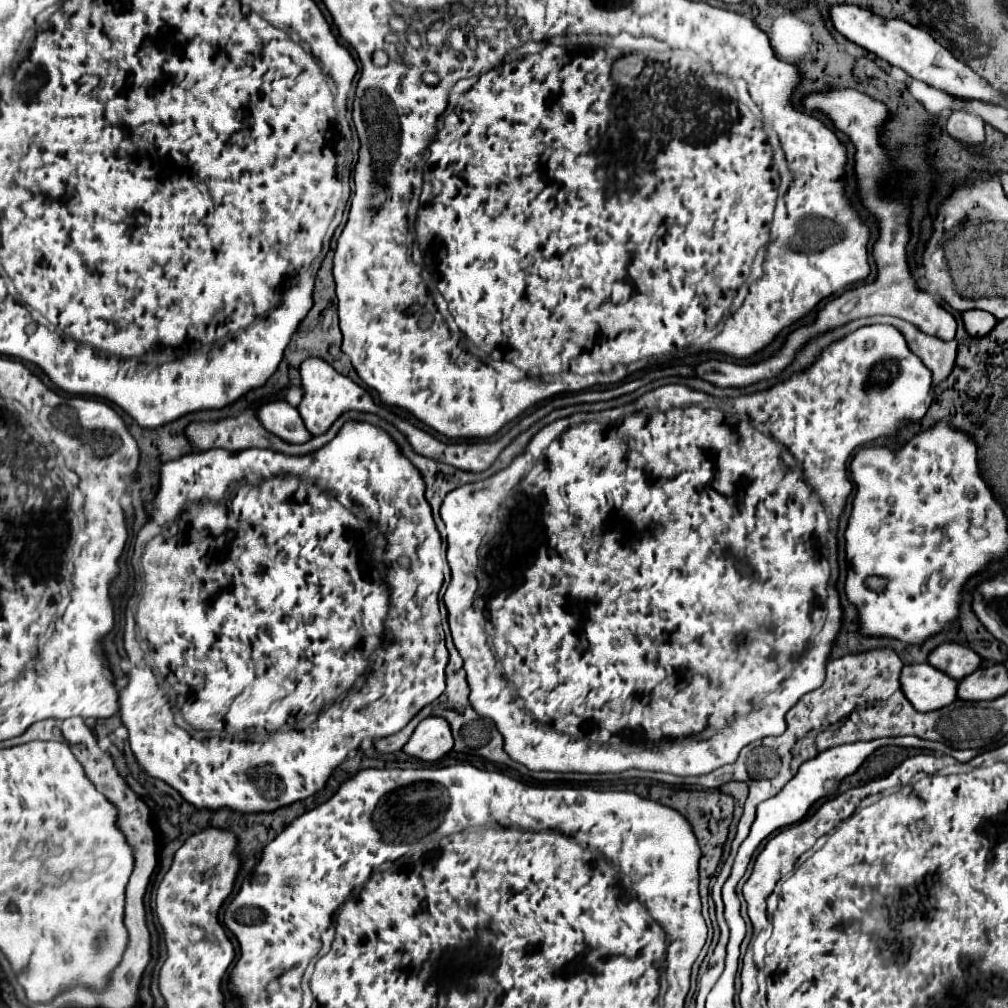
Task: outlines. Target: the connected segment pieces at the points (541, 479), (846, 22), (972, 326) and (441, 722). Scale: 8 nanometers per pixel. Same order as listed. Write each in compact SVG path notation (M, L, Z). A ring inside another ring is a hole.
M867 325L831 343L811 367L793 373L789 379L767 391L719 399L693 391L684 384L669 384L649 391L619 409L573 413L549 423L531 437L527 451L517 455L507 469L501 469L483 481L461 485L447 493L441 505L441 519L447 531L447 559L453 579L445 593L445 605L449 609L453 643L463 657L463 669L471 687L471 707L481 717L495 721L495 727L505 739L509 757L531 771L621 773L627 769L645 769L679 777L707 775L737 759L741 747L747 745L743 737L749 737L753 743L767 735L781 735L787 727L785 713L799 701L799 697L821 687L827 657L841 629L843 609L835 587L839 564L837 538L834 537L835 533L837 536L839 517L853 489L847 477L847 459L859 445L871 443L879 437L893 437L907 423L921 421L931 401L931 371L907 349L903 335L891 325ZM531 543L543 543L539 545L539 553L535 553L535 561L527 561L525 553L525 549L531 549Z
M831 5L829 17L831 17L833 27L843 37L847 37L855 45L875 53L877 57L885 59L887 63L901 67L911 77L915 77L939 91L945 91L953 97L959 97L965 101L981 99L981 101L1005 103L1005 97L999 91L991 89L983 77L979 77L967 65L957 61L947 49L943 49L937 41L933 41L933 37L927 31L915 29L913 25L909 25L903 19L885 19L885 17L879 17L877 13L871 13L869 9L863 9L859 5Z
M975 309L975 311L963 311L961 317L963 317L963 325L965 325L967 333L973 335L973 337L987 335L995 327L995 323L997 323L997 319L991 313L979 311L979 309Z
M427 717L417 725L409 743L403 747L403 753L423 761L437 761L451 749L453 737L447 721L443 717Z

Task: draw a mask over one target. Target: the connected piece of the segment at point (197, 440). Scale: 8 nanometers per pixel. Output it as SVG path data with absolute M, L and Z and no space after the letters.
M245 411L237 417L225 417L225 419L219 419L219 421L193 421L187 425L185 429L185 437L187 441L191 441L191 445L195 445L195 451L207 451L211 447L225 447L229 451L243 451L243 449L251 449L251 447L259 447L259 449L273 449L273 451L283 451L287 455L305 455L305 453L313 453L317 449L321 449L327 441L331 441L335 437L335 433L341 429L341 425L347 421L347 419L357 419L357 421L369 421L373 425L379 425L383 429L387 429L387 421L381 419L379 415L371 415L371 413L359 413L359 411L347 411L343 413L343 417L339 417L339 421L335 421L335 425L331 425L331 429L327 429L327 433L319 435L319 437L311 437L307 443L303 445L293 445L293 443L287 443L279 437L275 437L273 433L267 433L263 429L263 425L259 423L259 419Z

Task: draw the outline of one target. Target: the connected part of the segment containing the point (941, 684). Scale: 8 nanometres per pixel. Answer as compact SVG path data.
M929 663L903 665L899 683L903 695L921 713L941 709L957 699L957 681Z

